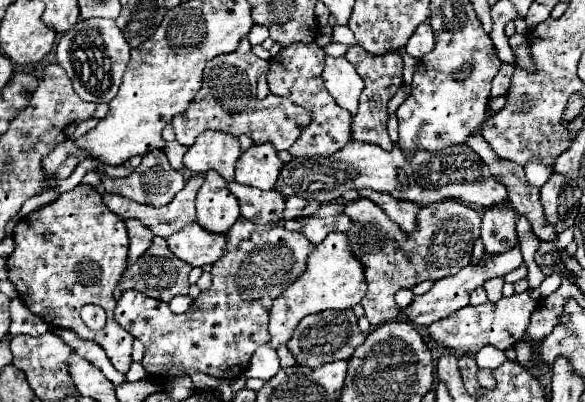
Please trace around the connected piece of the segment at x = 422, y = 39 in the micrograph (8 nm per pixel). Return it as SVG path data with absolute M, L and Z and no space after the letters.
M422 23L406 43L406 53L420 59L434 49L434 33L428 23Z

